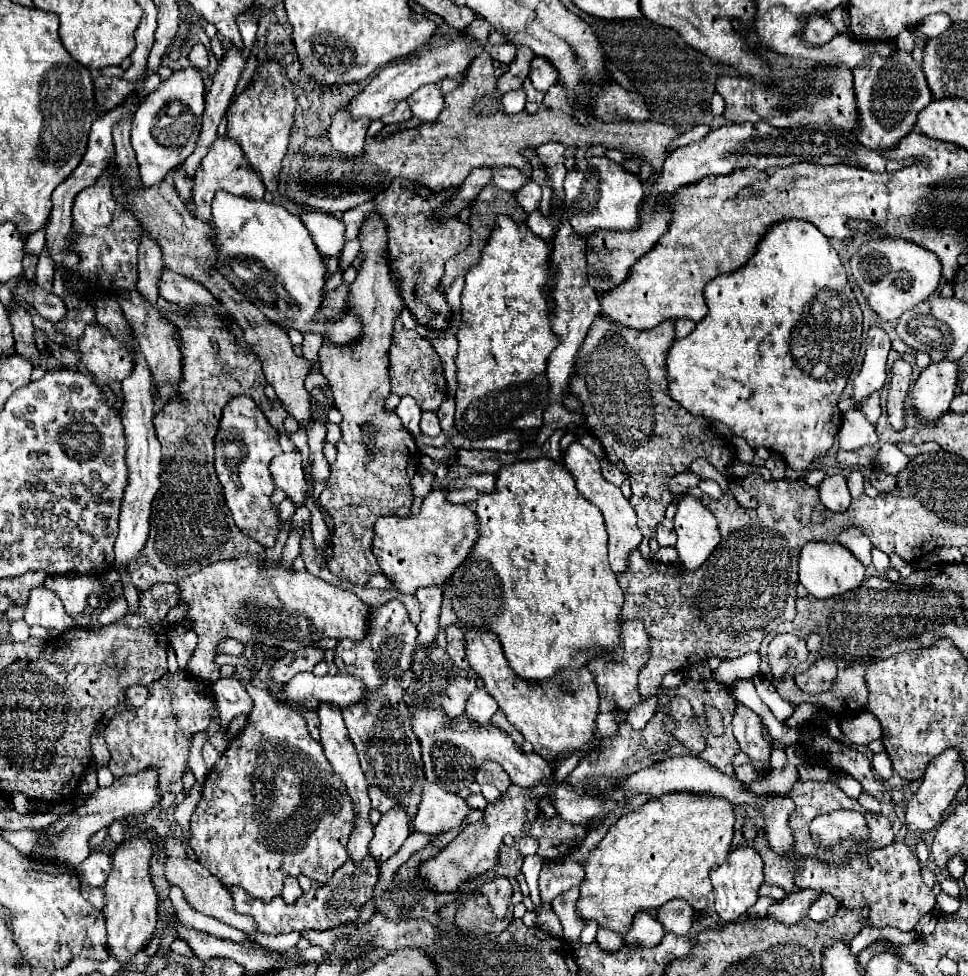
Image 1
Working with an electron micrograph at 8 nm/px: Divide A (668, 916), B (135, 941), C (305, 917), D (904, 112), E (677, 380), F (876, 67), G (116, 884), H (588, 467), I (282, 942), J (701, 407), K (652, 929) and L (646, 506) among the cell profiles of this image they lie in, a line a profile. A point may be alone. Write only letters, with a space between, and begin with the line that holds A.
A
B G
C
D F
E J
H
I
K
L

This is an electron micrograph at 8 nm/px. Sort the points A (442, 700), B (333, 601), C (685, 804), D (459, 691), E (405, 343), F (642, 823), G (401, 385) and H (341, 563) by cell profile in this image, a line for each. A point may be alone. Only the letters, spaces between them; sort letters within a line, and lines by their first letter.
A D
B
C F
E G
H

